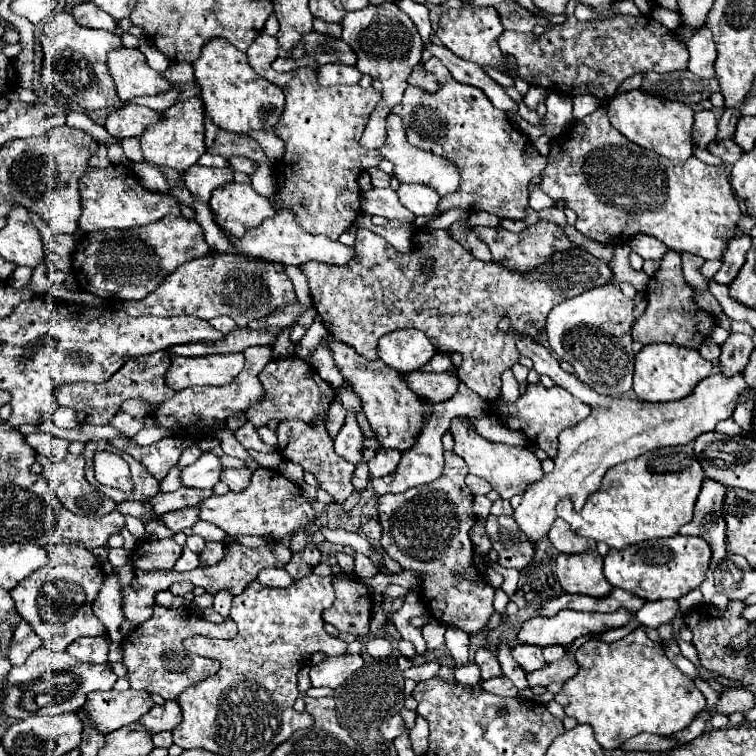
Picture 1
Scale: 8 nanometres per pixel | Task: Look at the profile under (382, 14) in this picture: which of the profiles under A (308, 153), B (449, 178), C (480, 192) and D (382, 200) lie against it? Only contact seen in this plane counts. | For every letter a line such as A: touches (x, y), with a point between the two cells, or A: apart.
A: touches (366, 124)
B: touches (385, 129)
C: touches (400, 100)
D: apart

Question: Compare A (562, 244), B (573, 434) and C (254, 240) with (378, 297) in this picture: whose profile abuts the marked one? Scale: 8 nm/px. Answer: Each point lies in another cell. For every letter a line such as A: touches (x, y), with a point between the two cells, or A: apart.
A: touches (537, 267)
B: touches (515, 343)
C: touches (333, 264)

